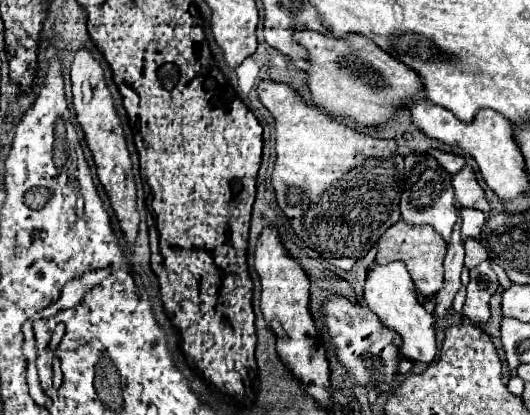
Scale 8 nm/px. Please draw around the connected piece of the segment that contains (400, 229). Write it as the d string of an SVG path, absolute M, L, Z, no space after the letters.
M400 219L396 225L392 225L380 237L376 261L378 263L388 263L388 261L402 259L406 263L406 267L408 267L408 273L410 273L416 289L424 297L430 297L430 295L436 295L442 289L442 275L444 275L442 261L444 261L444 255L446 255L446 243L432 227L428 227L428 225L412 227L412 225L408 225L408 223L404 223Z

